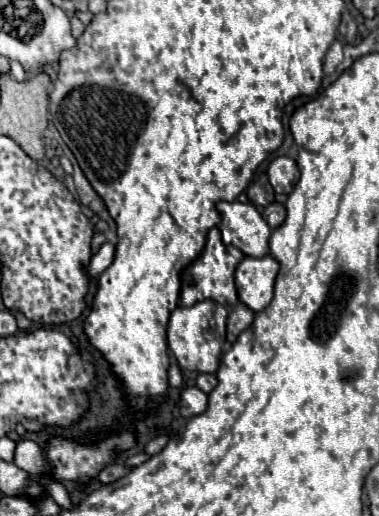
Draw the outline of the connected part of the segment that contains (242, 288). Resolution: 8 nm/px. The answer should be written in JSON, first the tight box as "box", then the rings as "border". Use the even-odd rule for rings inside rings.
{"box":[236,257,278,313],"border":[[[244,257],[242,263],[236,267],[238,299],[246,307],[252,307],[254,313],[264,311],[264,307],[268,307],[268,303],[272,301],[276,275],[278,261],[274,257]]]}

